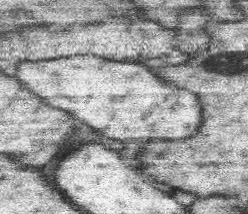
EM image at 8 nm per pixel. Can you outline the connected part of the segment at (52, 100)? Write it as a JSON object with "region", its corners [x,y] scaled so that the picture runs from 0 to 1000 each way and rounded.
{"region":[[[371,257],[105,285],[65,369],[161,444],[177,481],[274,519],[444,650],[726,650],[774,631],[806,575],[806,500],[766,425],[669,397],[556,294],[427,285]]]}

